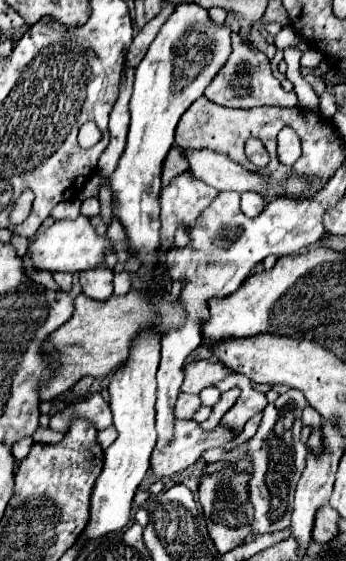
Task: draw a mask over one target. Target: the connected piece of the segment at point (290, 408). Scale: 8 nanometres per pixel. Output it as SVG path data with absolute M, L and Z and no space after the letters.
M288 389L274 403L268 403L268 407L262 411L262 423L252 439L244 441L232 451L214 448L204 451L201 455L206 463L234 461L242 457L250 459L254 467L254 473L250 479L250 499L256 507L254 533L260 533L260 535L272 533L272 531L286 529L290 525L290 515L294 509L294 489L306 467L306 457L308 457L308 447L300 441L302 413L306 407L308 407L308 401L304 399L302 391Z

